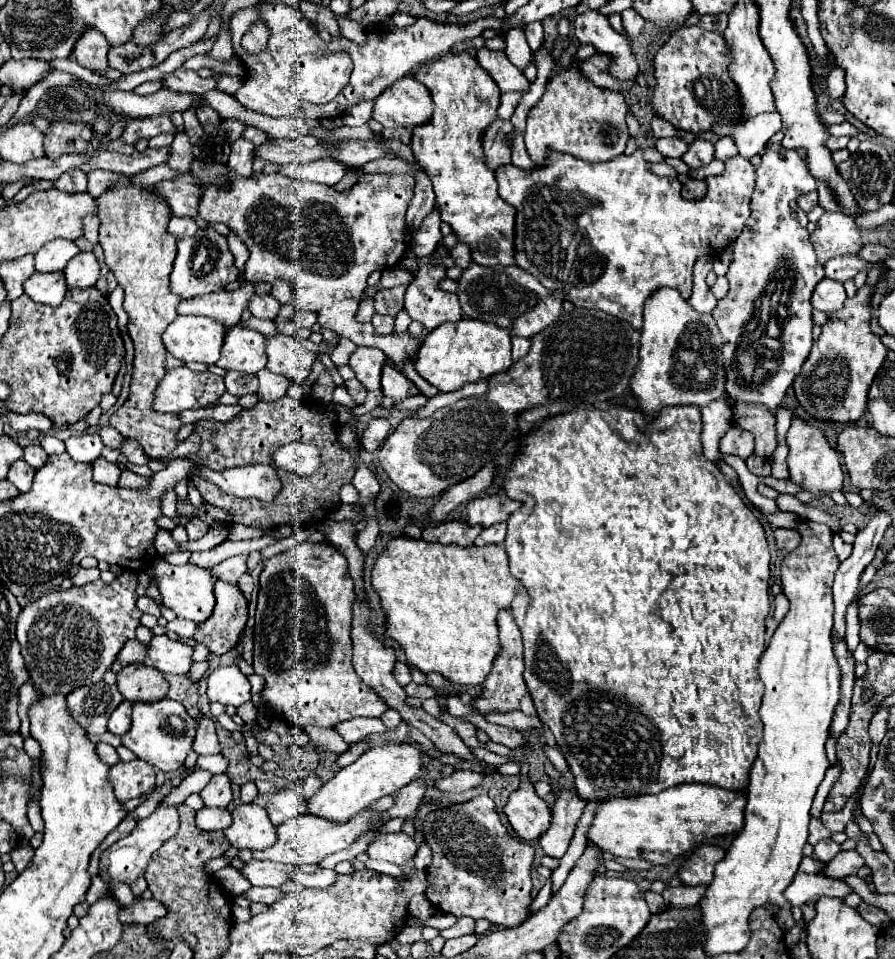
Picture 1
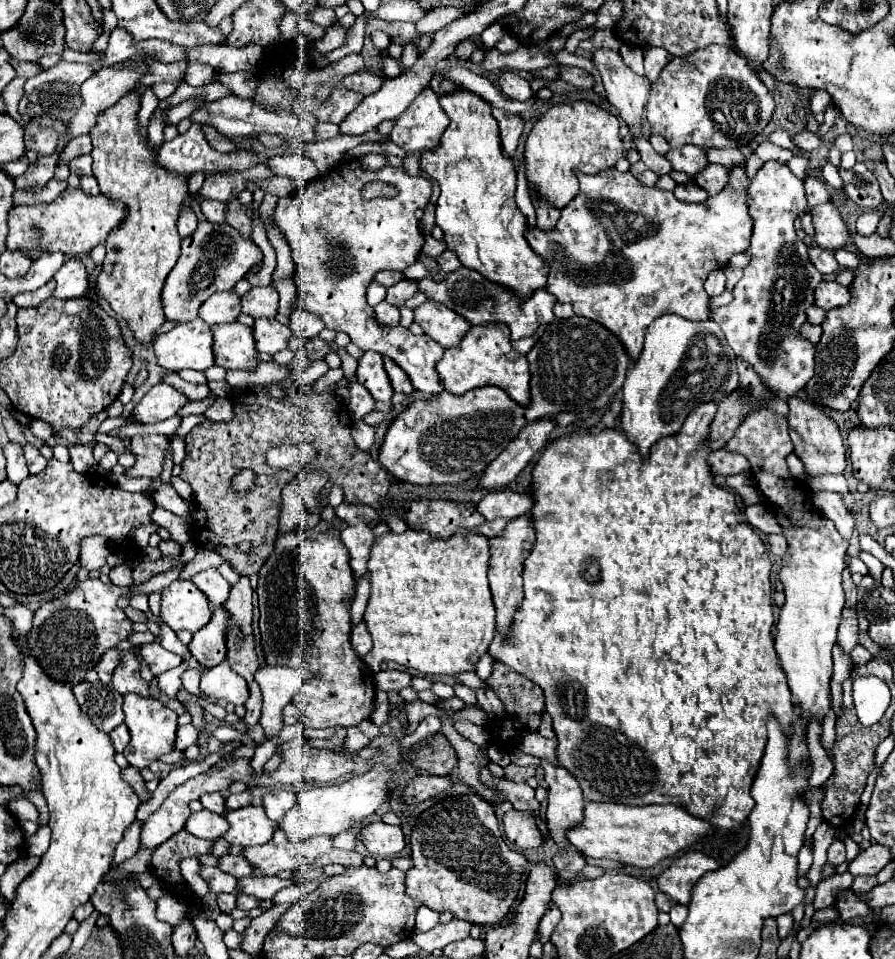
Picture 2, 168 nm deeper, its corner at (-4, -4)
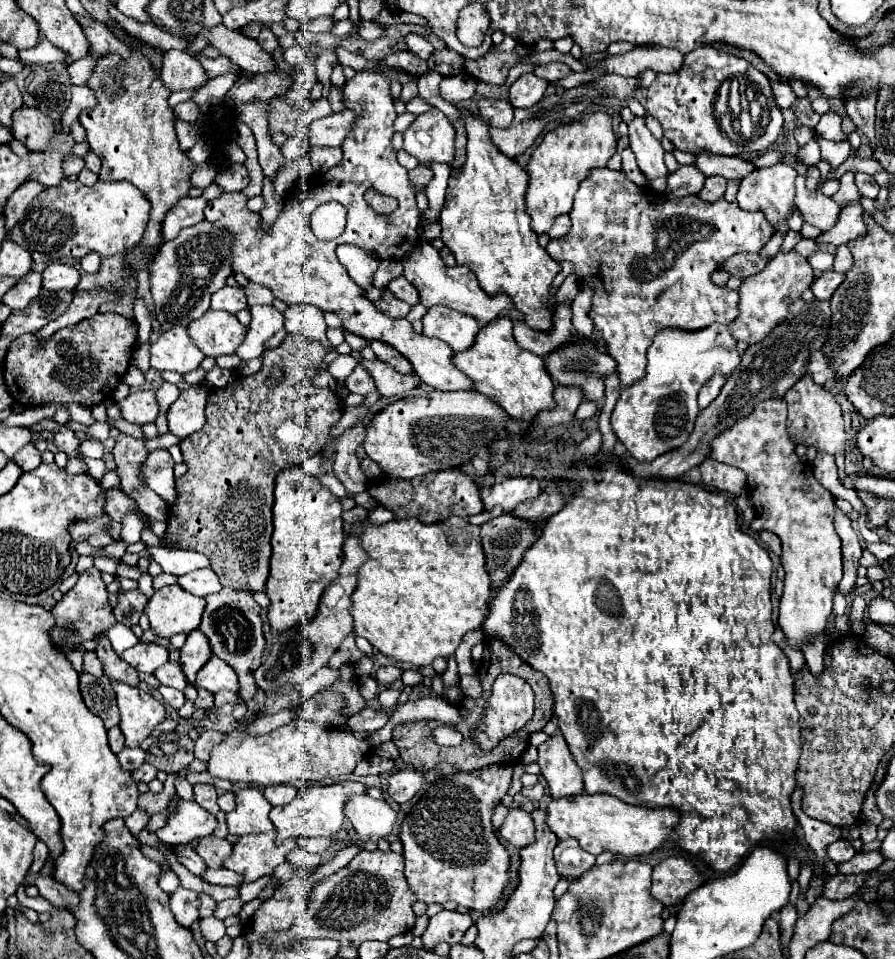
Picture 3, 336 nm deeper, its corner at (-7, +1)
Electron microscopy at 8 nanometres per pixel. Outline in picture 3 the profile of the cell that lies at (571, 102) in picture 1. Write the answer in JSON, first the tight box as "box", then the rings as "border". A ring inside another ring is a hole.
{"box":[526,112,616,234],"border":[[[604,112],[584,114],[580,120],[572,120],[550,130],[532,152],[532,158],[526,166],[528,172],[526,210],[528,216],[532,218],[532,230],[536,234],[548,232],[558,214],[568,214],[572,210],[572,202],[580,182],[588,176],[588,170],[606,166],[606,162],[614,154],[616,134],[612,128],[612,118]]]}

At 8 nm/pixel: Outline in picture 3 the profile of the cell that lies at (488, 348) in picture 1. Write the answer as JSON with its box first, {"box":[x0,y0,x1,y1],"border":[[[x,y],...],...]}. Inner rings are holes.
{"box":[452,316,554,422],"border":[[[506,316],[480,328],[476,342],[468,350],[456,352],[452,356],[452,364],[474,382],[476,392],[496,398],[512,418],[530,422],[540,410],[554,408],[554,384],[544,368],[544,360],[516,344],[512,336],[512,322]]]}

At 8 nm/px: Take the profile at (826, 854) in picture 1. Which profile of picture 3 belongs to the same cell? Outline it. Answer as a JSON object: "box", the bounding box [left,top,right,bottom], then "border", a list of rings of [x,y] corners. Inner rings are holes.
{"box":[828,840,856,864],"border":[[[836,840],[834,844],[828,846],[828,858],[834,860],[836,864],[848,862],[854,854],[856,854],[856,850],[852,848],[852,844],[848,840]]]}

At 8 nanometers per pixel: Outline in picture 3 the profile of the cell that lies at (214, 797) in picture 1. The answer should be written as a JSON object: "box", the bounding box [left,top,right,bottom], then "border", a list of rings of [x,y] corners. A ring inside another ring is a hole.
{"box":[194,784,220,814],"border":[[[196,784],[194,786],[194,800],[206,808],[210,814],[216,814],[220,808],[218,808],[218,794],[216,794],[216,788],[212,784]]]}

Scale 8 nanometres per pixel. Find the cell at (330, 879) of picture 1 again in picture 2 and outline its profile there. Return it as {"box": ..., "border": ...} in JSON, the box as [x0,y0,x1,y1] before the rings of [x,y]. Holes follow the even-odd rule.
{"box":[237,877,289,899],"border":[[[243,877],[237,879],[237,893],[243,895],[253,895],[257,899],[271,899],[279,889],[289,887],[289,879],[279,879],[279,877]]]}

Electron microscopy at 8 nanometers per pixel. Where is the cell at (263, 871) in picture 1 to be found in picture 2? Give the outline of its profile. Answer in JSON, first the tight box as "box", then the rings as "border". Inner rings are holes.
{"box":[217,853,257,879],"border":[[[225,853],[225,855],[219,857],[217,867],[219,867],[221,871],[237,877],[237,879],[247,877],[247,875],[257,875],[257,873],[253,871],[253,867],[249,867],[249,863],[245,863],[245,857],[243,857],[243,855],[229,855],[229,853]]]}

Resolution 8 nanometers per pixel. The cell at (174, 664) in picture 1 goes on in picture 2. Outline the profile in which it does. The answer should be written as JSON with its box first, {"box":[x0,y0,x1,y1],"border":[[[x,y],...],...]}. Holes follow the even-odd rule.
{"box":[137,641,183,675],"border":[[[155,641],[141,645],[139,651],[137,651],[137,655],[147,663],[147,667],[151,669],[153,675],[159,675],[159,673],[169,671],[169,669],[173,669],[173,667],[179,667],[181,661],[183,661],[179,655],[163,649],[163,647],[161,647],[159,643],[155,643]]]}

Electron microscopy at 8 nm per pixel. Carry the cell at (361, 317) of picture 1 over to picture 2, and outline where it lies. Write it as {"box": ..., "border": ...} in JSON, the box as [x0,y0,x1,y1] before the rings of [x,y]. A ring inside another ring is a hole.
{"box":[367,279,387,307],"border":[[[373,279],[373,281],[369,283],[369,287],[367,287],[367,303],[369,303],[371,307],[375,307],[377,303],[381,303],[381,301],[385,299],[385,291],[387,291],[387,289]]]}

